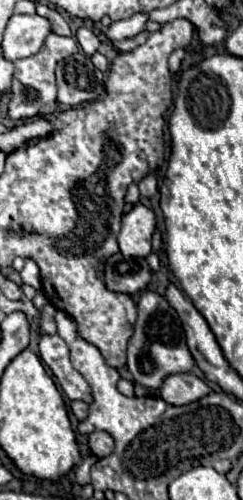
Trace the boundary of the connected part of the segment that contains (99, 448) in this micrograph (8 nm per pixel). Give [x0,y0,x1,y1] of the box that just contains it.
[89,431,115,459]

